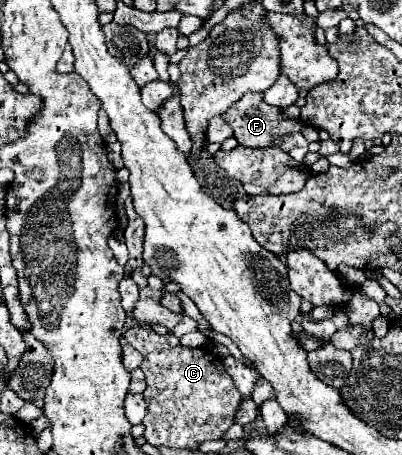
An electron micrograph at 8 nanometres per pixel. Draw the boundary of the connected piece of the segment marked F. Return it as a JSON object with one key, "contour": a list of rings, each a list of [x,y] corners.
{"contour":[[[264,93],[244,95],[244,99],[238,99],[226,113],[222,113],[222,117],[232,127],[234,137],[242,147],[272,147],[276,137],[284,137],[304,129],[304,123],[300,119],[288,119],[282,115],[280,107],[268,105],[264,101]]]}

